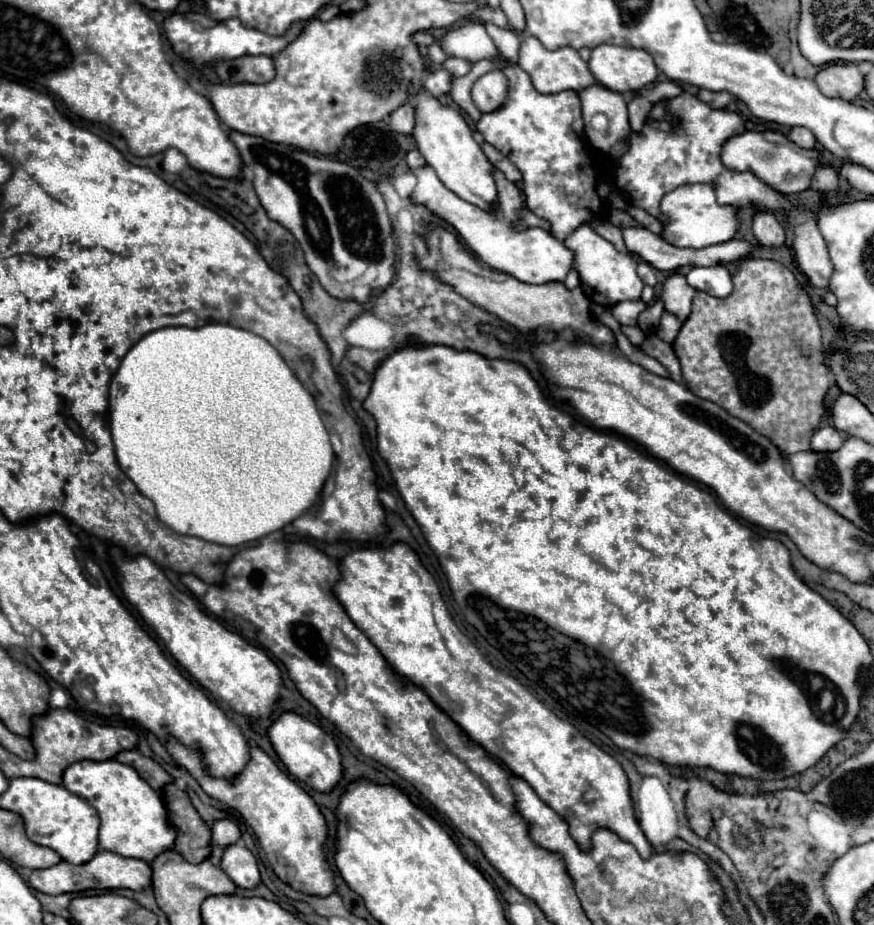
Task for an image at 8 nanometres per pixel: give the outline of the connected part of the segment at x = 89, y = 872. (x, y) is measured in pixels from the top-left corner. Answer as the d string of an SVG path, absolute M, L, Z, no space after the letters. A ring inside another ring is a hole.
M101 850L97 852L89 862L85 864L69 864L61 860L59 864L43 870L33 870L29 876L29 884L43 894L63 894L63 892L81 892L81 890L111 890L111 888L131 888L131 890L143 890L151 886L151 868L147 862L137 858L123 858L115 852Z

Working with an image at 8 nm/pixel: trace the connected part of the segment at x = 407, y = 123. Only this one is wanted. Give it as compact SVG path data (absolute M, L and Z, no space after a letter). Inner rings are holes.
M407 102L407 104L399 106L397 110L393 110L389 114L389 126L391 126L391 130L395 130L399 134L411 134L413 132L413 126L415 126L413 104Z

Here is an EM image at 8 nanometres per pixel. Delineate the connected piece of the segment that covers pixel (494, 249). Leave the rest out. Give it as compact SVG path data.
M431 166L415 168L411 170L417 178L417 186L411 192L411 202L427 206L435 216L451 224L461 240L467 244L467 248L485 264L491 268L511 274L519 282L525 284L547 284L547 282L561 282L565 280L567 272L573 266L573 254L563 246L561 240L557 240L551 232L543 228L525 228L515 230L515 224L521 216L521 210L525 208L525 198L517 184L509 182L505 174L497 168L491 170L491 176L495 178L497 186L497 202L491 210L481 210L479 206L465 202L455 192L447 190L441 180L437 178L435 170Z

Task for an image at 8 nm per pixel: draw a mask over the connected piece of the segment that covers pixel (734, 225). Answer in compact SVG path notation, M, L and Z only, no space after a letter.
M685 184L685 186L679 186L673 192L663 196L659 210L661 210L663 216L667 216L663 220L663 240L673 244L673 246L679 246L679 248L705 248L705 246L711 246L711 244L727 242L739 230L739 218L737 218L735 206L721 206L721 204L717 204L713 184Z

